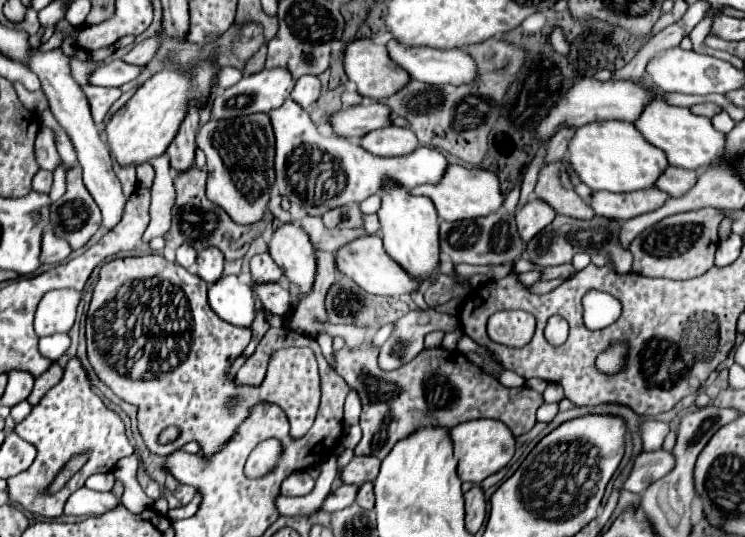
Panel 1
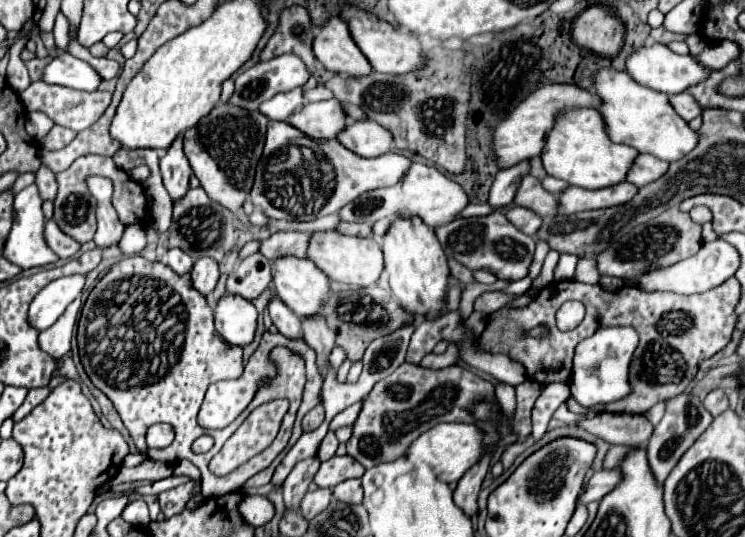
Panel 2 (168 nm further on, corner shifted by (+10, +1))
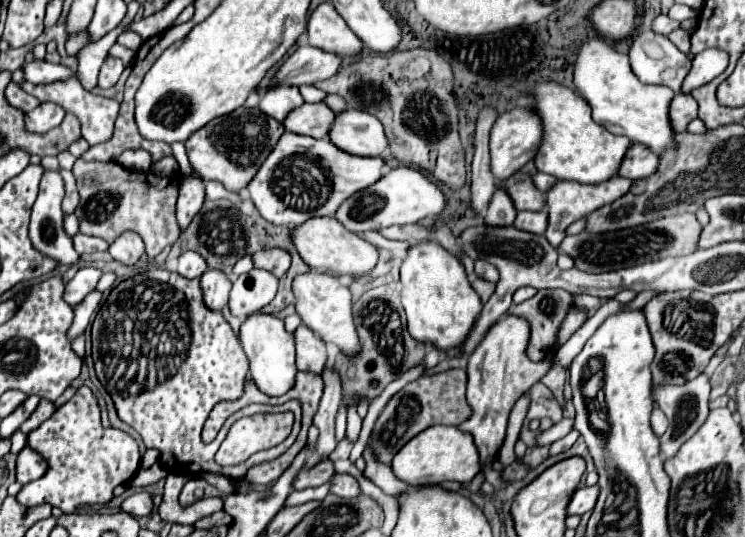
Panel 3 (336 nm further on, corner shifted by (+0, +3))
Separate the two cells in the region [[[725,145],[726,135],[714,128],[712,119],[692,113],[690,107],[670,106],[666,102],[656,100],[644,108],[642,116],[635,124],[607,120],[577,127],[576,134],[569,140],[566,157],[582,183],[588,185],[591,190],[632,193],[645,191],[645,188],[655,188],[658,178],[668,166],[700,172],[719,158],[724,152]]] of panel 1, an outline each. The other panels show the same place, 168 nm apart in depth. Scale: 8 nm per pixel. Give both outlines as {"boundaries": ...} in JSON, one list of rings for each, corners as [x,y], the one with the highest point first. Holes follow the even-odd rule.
{"boundaries":[[[[661,100],[648,104],[635,126],[647,142],[666,152],[669,166],[686,171],[700,172],[719,158],[726,145],[726,135],[714,128],[712,119],[692,113],[690,107],[670,106]]],[[[620,120],[598,121],[577,127],[576,134],[569,140],[566,157],[582,183],[593,191],[612,193],[655,188],[658,178],[669,166],[666,152],[647,142],[635,124]]]]}

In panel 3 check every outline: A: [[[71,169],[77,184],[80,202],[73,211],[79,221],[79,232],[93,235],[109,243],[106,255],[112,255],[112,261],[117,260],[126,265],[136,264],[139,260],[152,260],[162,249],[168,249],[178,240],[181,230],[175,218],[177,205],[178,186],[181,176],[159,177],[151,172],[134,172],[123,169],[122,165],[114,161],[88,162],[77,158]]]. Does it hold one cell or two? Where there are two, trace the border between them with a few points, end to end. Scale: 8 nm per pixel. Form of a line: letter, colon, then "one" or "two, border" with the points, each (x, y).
A: two, border (109, 244), (123, 231), (129, 229), (134, 231), (142, 240), (144, 256)

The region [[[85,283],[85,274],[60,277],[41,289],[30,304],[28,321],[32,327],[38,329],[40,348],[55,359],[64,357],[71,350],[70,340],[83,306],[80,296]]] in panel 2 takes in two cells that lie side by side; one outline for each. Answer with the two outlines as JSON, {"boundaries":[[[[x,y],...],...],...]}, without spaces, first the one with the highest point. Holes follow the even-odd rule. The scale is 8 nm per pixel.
{"boundaries":[[[[71,274],[48,283],[30,304],[28,321],[32,327],[41,332],[56,323],[68,305],[82,295],[85,283],[85,274]]],[[[80,297],[74,299],[74,302],[68,305],[56,323],[39,332],[40,348],[47,351],[55,359],[64,357],[71,350],[70,340],[73,331],[75,331],[82,306]]]]}

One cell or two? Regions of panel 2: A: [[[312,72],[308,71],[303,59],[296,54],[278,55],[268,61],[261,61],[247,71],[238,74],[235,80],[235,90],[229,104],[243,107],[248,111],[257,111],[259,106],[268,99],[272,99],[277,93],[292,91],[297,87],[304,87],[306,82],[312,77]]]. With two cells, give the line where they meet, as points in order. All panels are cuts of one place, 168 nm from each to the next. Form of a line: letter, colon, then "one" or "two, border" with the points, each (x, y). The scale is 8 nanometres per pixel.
A: one

